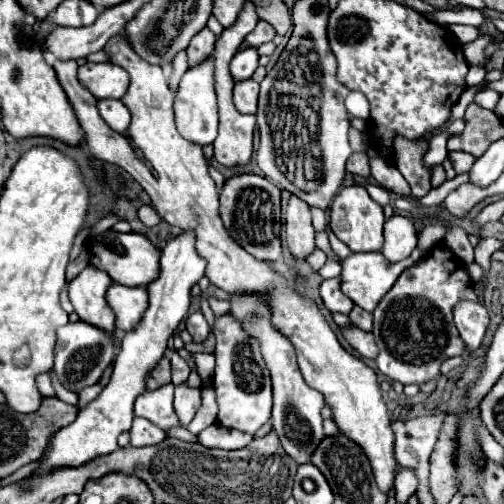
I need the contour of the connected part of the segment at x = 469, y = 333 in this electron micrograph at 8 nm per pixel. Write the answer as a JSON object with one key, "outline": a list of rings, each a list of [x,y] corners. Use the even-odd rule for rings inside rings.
{"outline":[[[459,302],[453,308],[453,316],[455,316],[455,326],[461,334],[461,340],[467,346],[467,354],[473,354],[481,346],[489,326],[487,308],[477,302]]]}

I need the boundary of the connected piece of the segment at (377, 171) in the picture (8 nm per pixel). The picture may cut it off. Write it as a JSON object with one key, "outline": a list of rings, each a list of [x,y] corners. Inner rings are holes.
{"outline":[[[371,158],[369,160],[369,166],[371,166],[371,176],[387,190],[399,194],[399,196],[411,196],[411,188],[407,184],[407,180],[401,176],[401,172],[387,164],[385,160],[381,158]]]}

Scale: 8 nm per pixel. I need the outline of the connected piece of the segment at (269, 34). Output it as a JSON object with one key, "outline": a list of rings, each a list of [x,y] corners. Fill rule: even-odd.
{"outline":[[[259,20],[259,22],[257,22],[257,28],[245,38],[245,42],[249,42],[251,46],[253,46],[253,44],[261,46],[261,44],[265,44],[265,42],[271,42],[273,38],[275,38],[273,26],[271,26],[271,24],[265,24],[265,20]]]}

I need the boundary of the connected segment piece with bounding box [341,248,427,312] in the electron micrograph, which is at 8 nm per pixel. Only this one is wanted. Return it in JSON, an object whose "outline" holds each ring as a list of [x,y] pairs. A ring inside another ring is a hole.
{"outline":[[[418,248],[412,252],[412,254],[401,261],[401,264],[393,264],[389,260],[385,260],[385,256],[381,252],[363,252],[363,254],[351,254],[347,256],[341,266],[341,292],[353,300],[353,304],[357,304],[359,308],[367,310],[367,312],[373,312],[375,306],[379,304],[379,300],[389,292],[389,288],[397,282],[397,278],[401,276],[401,272],[405,268],[417,263],[422,259],[427,252]]]}

